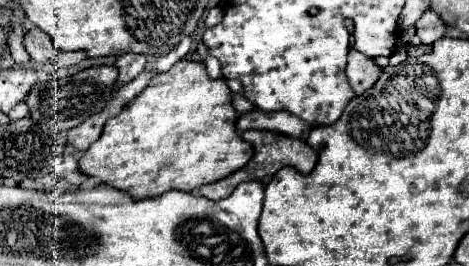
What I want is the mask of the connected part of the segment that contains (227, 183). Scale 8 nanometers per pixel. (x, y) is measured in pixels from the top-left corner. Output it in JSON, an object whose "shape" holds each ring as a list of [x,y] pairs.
{"shape":[[[252,129],[252,131],[244,131],[244,133],[242,133],[242,139],[248,141],[248,143],[254,147],[254,157],[250,159],[250,163],[244,165],[242,169],[238,169],[236,173],[224,177],[224,179],[220,179],[220,181],[216,181],[216,183],[202,185],[202,187],[200,187],[200,195],[202,195],[202,197],[212,199],[212,201],[220,201],[220,199],[228,197],[228,195],[234,191],[234,187],[236,187],[238,183],[242,183],[242,181],[250,181],[250,179],[258,179],[258,181],[262,181],[262,179],[274,175],[276,171],[280,171],[280,169],[286,167],[286,165],[296,167],[302,175],[308,175],[308,173],[314,169],[316,161],[318,161],[316,151],[314,151],[312,147],[308,147],[302,139],[286,137],[286,135],[282,135],[282,133],[254,131],[254,129]]]}

